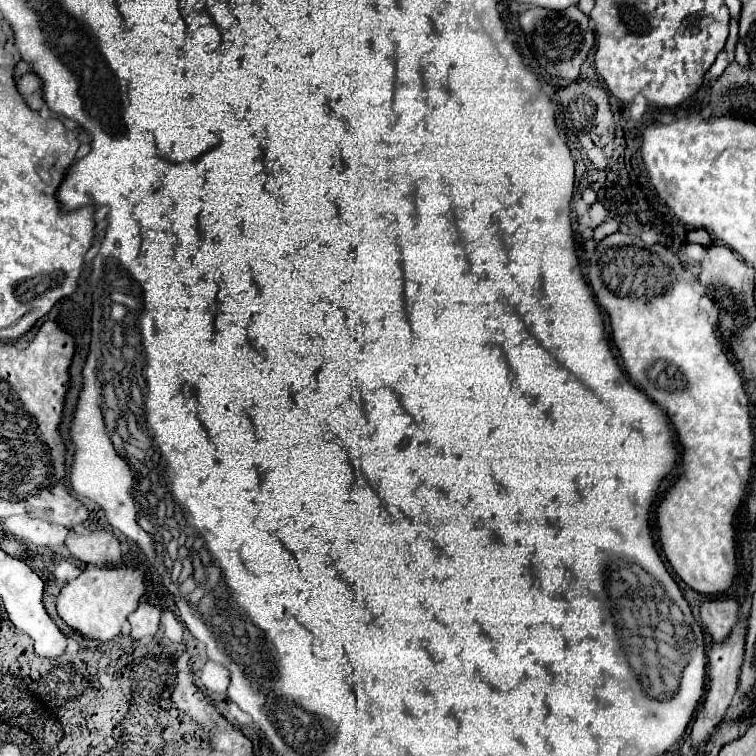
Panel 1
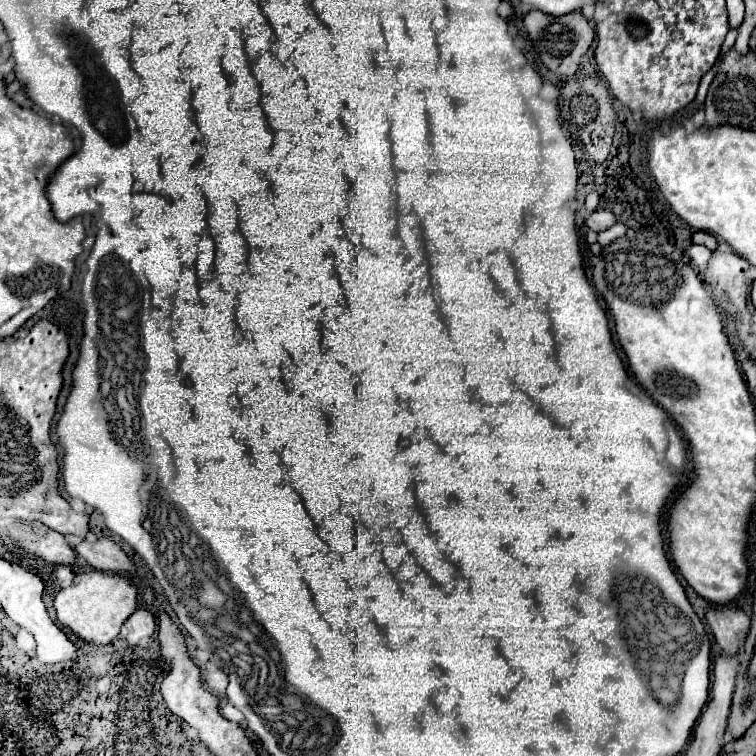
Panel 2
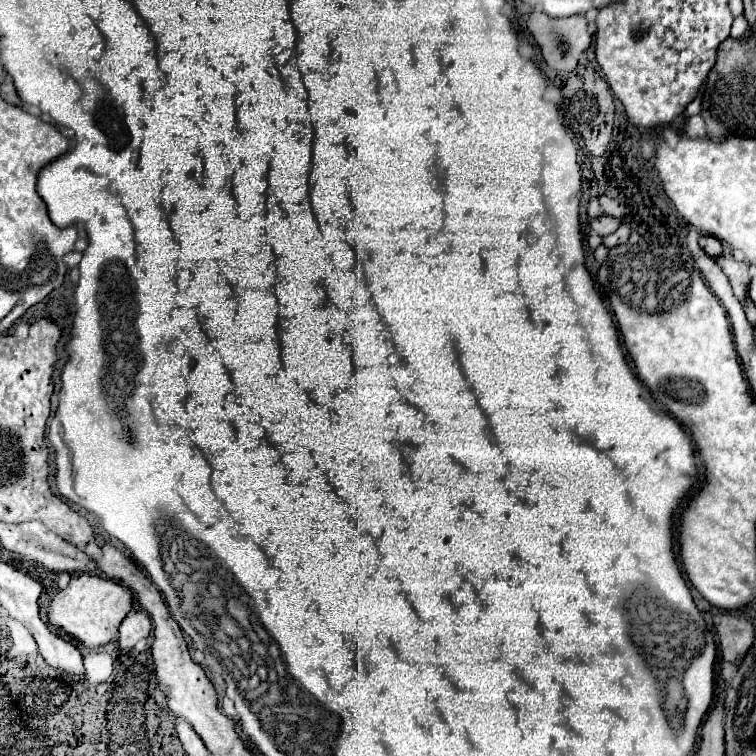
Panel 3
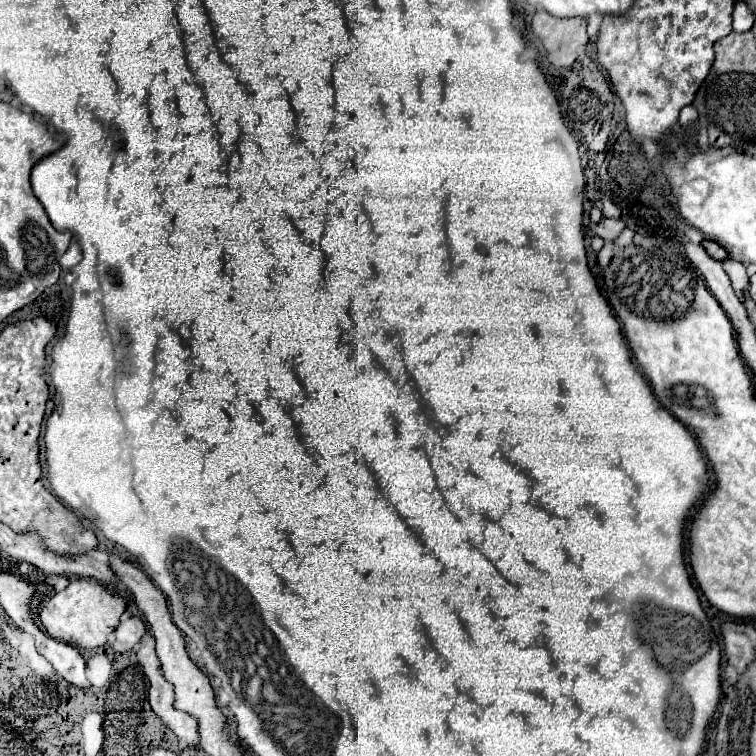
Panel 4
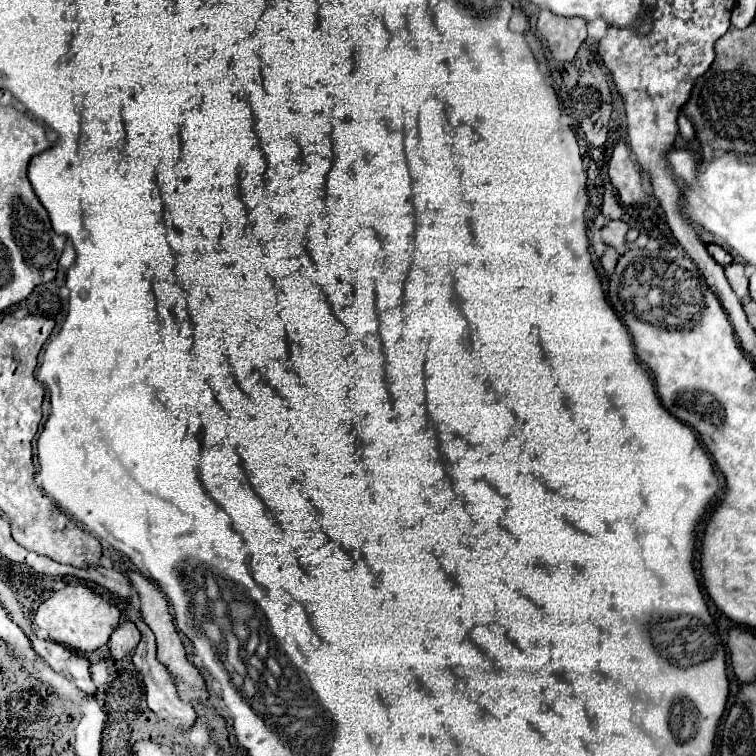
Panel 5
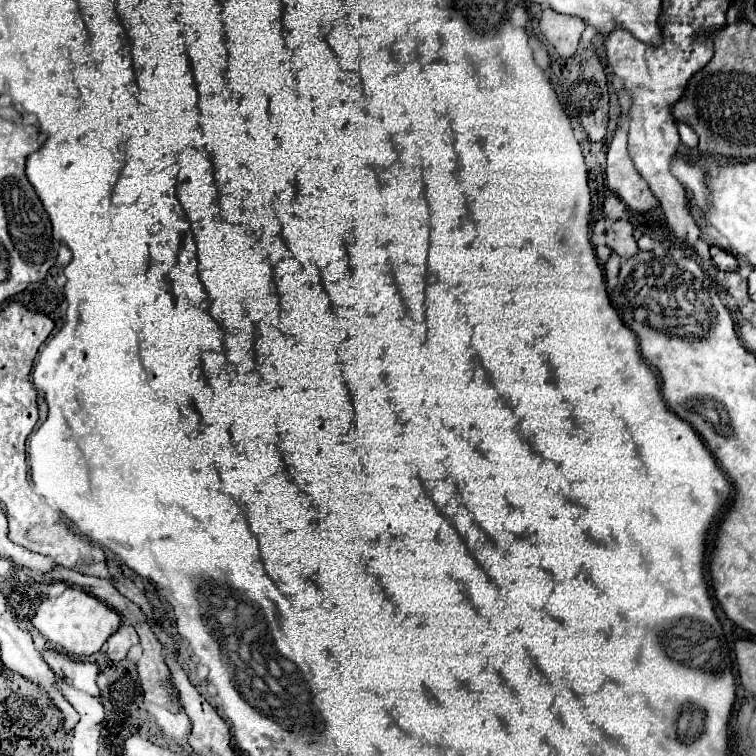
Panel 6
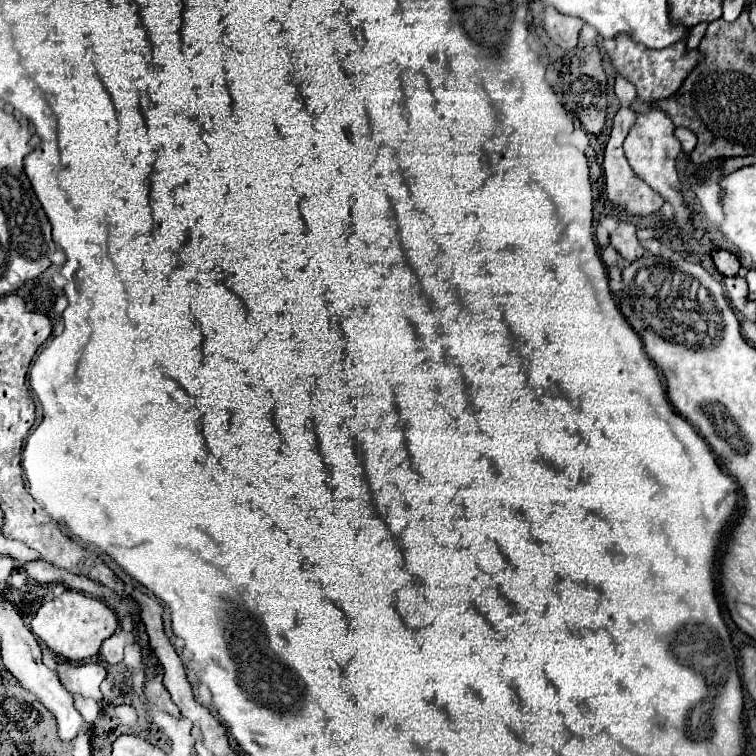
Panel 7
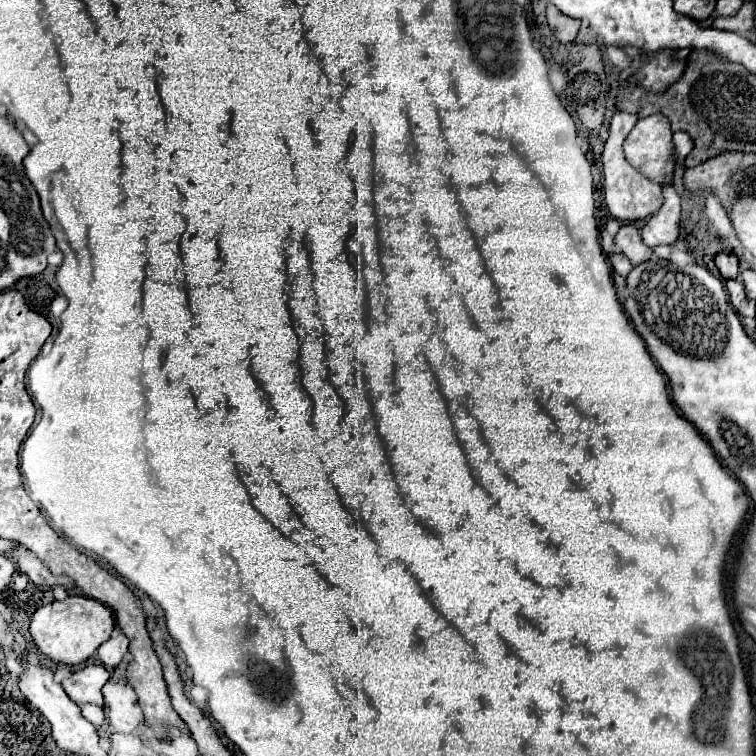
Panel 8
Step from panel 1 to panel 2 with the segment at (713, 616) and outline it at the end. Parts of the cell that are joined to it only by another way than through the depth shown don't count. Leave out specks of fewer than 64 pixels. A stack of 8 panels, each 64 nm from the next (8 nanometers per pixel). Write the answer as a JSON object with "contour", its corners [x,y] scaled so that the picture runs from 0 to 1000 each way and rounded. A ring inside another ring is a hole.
{"contour":[[[950,802],[934,810],[942,839],[958,862],[976,862],[984,854],[992,817],[974,802]]]}

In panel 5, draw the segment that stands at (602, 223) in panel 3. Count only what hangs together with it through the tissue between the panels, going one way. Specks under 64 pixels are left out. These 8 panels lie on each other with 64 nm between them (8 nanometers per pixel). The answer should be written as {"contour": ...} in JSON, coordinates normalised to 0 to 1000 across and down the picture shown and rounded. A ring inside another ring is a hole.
{"contour":[[[807,291],[802,299],[794,302],[796,317],[804,325],[815,328],[817,336],[825,336],[833,328],[833,323],[828,320],[828,307],[831,307],[831,296],[825,291]]]}

